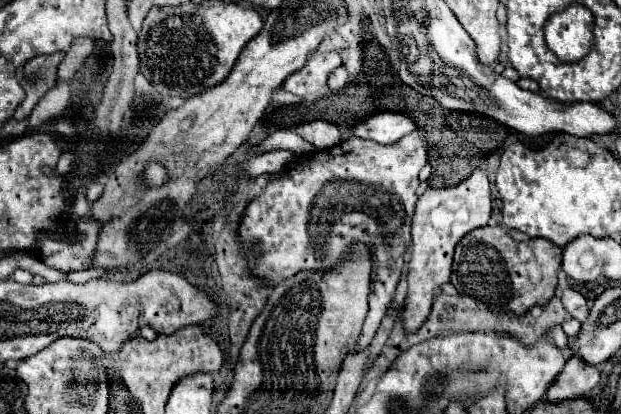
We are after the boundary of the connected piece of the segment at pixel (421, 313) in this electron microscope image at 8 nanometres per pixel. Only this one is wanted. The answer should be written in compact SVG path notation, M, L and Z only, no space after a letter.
M477 168L467 180L449 188L427 188L417 202L413 216L413 258L407 274L409 290L403 302L405 330L417 330L429 316L433 290L445 284L451 276L453 248L471 230L485 226L491 216L491 184L483 168Z

